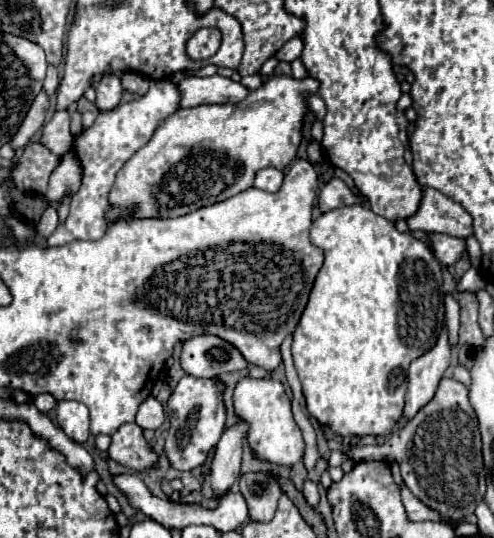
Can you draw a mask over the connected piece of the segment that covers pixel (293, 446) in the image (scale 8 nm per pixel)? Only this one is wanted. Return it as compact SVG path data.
M242 378L232 394L236 418L248 424L246 440L252 448L252 454L258 460L270 464L296 464L304 452L304 440L298 424L294 422L288 396L284 396L284 386L272 378Z

